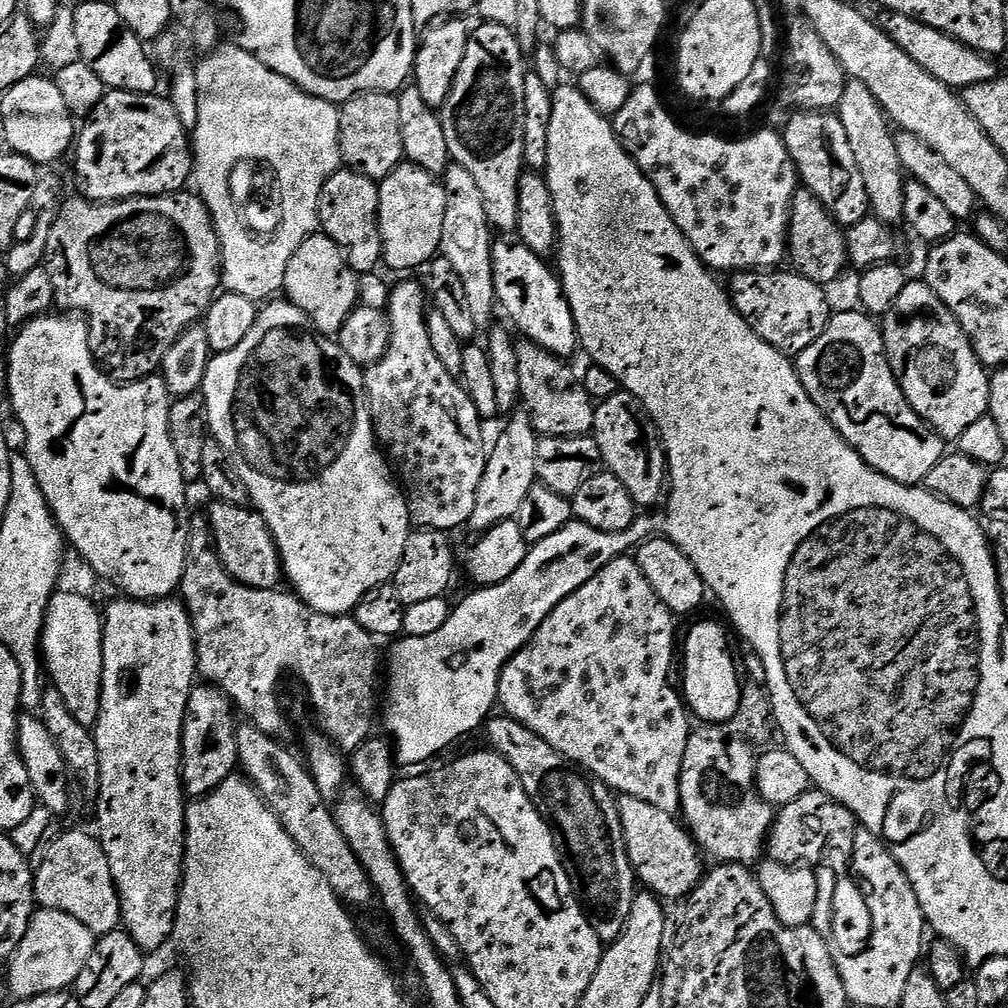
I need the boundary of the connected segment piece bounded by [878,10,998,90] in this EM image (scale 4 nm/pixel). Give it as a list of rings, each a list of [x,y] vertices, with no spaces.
[[[887,10],[879,14],[881,15],[878,17],[880,29],[892,39],[894,46],[898,46],[898,50],[908,54],[914,62],[918,62],[918,66],[922,66],[926,74],[938,78],[938,82],[942,82],[947,88],[963,90],[996,79],[998,69],[983,52],[975,52],[972,48],[967,48],[958,42],[953,36],[934,30],[906,14],[891,13]]]

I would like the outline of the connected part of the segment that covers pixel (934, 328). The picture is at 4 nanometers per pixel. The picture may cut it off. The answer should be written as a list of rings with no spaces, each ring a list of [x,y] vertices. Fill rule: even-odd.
[[[920,278],[913,279],[906,290],[902,290],[901,296],[894,301],[894,306],[890,306],[890,310],[882,318],[882,331],[884,353],[888,355],[902,394],[937,436],[945,441],[955,442],[973,422],[978,422],[978,418],[989,415],[988,403],[992,385],[989,373],[980,363],[968,335],[962,330],[954,314],[941,302],[938,294],[934,294],[927,282]]]

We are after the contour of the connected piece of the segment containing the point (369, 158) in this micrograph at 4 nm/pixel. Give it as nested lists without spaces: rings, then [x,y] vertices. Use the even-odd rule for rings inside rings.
[[[365,92],[363,96],[356,96],[352,100],[344,101],[340,108],[340,158],[351,171],[362,174],[366,178],[370,178],[377,182],[384,180],[393,170],[395,170],[395,168],[400,167],[404,160],[404,147],[402,146],[402,126],[398,126],[398,99],[393,93]]]

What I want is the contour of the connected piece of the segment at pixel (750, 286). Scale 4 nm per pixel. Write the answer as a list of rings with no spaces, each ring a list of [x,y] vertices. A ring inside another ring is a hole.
[[[761,270],[758,272],[738,272],[731,277],[730,299],[736,312],[758,334],[760,340],[765,340],[771,348],[777,348],[789,358],[795,358],[805,352],[811,344],[826,330],[830,319],[828,312],[828,296],[821,285],[810,282],[796,275],[795,271]]]

